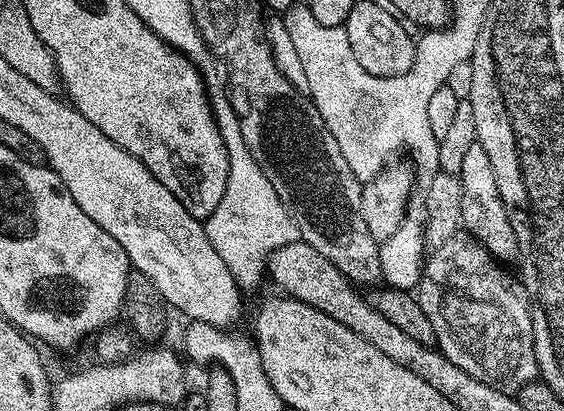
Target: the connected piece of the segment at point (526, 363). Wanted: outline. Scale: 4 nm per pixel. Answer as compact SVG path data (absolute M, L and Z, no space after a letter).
M459 232L446 239L434 254L425 259L416 297L424 316L436 332L436 346L456 368L464 368L468 376L476 376L497 390L517 392L539 377L534 351L534 333L530 319L530 298L521 281L509 274L507 267L486 251L471 234Z

